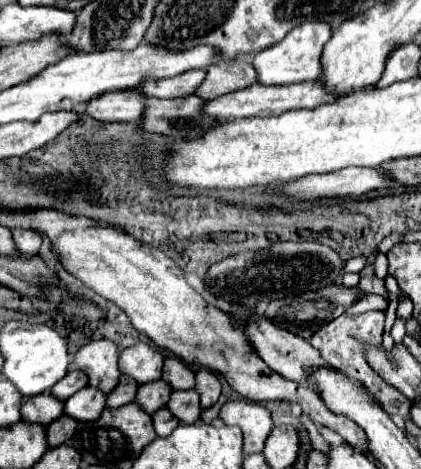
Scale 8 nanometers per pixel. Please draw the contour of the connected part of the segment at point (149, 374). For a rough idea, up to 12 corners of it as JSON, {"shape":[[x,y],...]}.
{"shape":[[148,343],[120,353],[120,373],[138,385],[162,377],[164,357]]}

